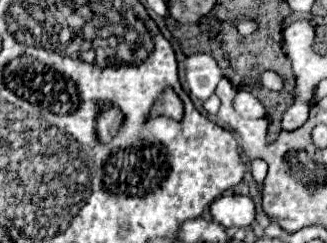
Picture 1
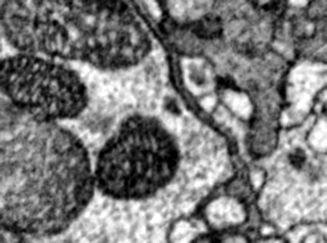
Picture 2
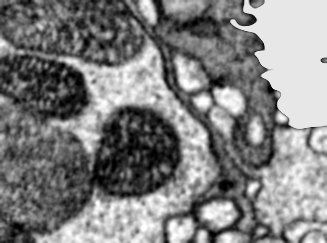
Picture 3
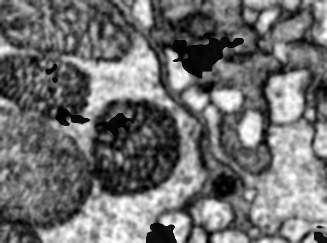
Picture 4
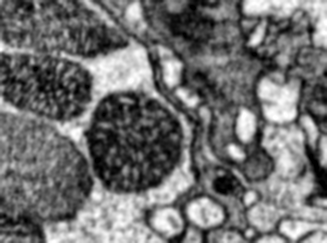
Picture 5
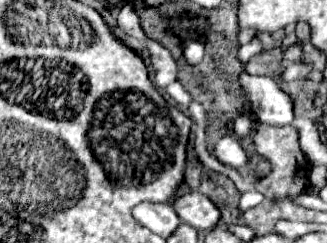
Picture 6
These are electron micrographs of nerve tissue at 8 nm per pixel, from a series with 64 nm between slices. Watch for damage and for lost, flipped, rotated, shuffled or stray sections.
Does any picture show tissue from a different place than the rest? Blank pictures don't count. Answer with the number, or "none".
none

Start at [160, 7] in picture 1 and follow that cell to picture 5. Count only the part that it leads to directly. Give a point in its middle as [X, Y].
[135, 14]

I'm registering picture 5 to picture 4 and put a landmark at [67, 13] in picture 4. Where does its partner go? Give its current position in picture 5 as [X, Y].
[67, 13]

